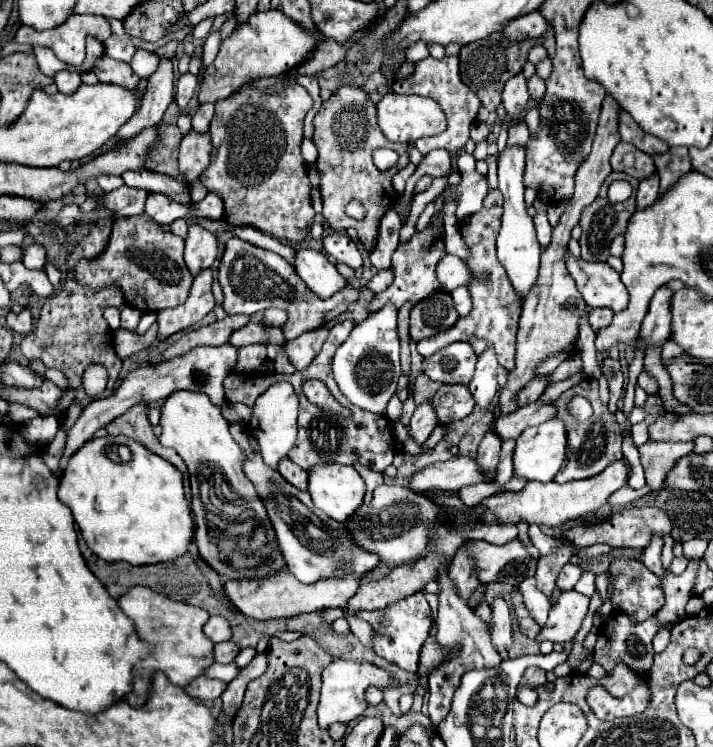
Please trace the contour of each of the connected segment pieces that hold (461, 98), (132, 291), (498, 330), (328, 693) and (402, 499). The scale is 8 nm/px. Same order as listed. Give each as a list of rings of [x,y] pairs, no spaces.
[[[443,56],[441,60],[437,58],[425,58],[417,64],[417,70],[411,78],[407,78],[405,82],[395,82],[393,84],[393,92],[403,92],[403,94],[419,94],[419,96],[429,96],[433,98],[445,112],[447,116],[447,130],[431,136],[431,138],[421,138],[415,142],[417,150],[425,156],[427,152],[435,150],[435,148],[443,148],[447,152],[457,152],[459,148],[465,146],[465,142],[469,140],[469,126],[471,122],[477,118],[477,110],[481,106],[479,98],[461,82],[459,76],[459,56]]]
[[[147,214],[115,220],[105,254],[79,260],[75,264],[75,280],[81,286],[89,286],[93,292],[119,286],[125,304],[145,312],[183,304],[193,284],[193,276],[183,260],[183,240],[171,232],[161,232],[159,224]]]
[[[493,206],[489,210],[483,208],[481,212],[469,218],[467,226],[461,228],[461,234],[471,250],[467,266],[473,272],[473,280],[469,282],[473,310],[469,312],[469,316],[459,318],[449,330],[443,330],[433,338],[425,338],[417,342],[417,352],[421,356],[431,356],[437,350],[449,346],[451,342],[461,340],[461,342],[469,342],[477,356],[481,356],[487,348],[493,348],[497,354],[497,362],[501,366],[505,366],[507,370],[515,368],[515,336],[517,336],[517,320],[521,314],[521,302],[505,274],[505,268],[499,264],[495,254],[495,238],[497,238],[497,230],[501,228],[501,214],[503,214],[501,206]]]
[[[335,660],[323,670],[323,688],[321,688],[321,702],[319,702],[319,724],[321,728],[329,728],[333,722],[353,722],[359,718],[365,708],[365,692],[369,686],[375,686],[379,690],[387,688],[399,688],[403,686],[401,680],[395,680],[387,670],[377,668],[369,662],[351,662],[351,660]]]
[[[379,486],[373,494],[371,504],[363,504],[351,520],[347,520],[347,528],[357,542],[357,546],[379,554],[383,562],[395,564],[411,564],[421,558],[431,540],[429,526],[439,514],[439,506],[435,506],[423,494],[415,494],[409,488],[401,486]]]

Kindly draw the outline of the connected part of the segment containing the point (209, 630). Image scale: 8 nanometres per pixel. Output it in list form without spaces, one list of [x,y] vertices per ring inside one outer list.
[[[211,616],[209,622],[205,624],[203,632],[205,632],[205,636],[207,636],[209,640],[213,640],[215,644],[217,644],[217,642],[231,640],[231,636],[233,636],[233,634],[231,634],[231,624],[229,624],[223,616]]]

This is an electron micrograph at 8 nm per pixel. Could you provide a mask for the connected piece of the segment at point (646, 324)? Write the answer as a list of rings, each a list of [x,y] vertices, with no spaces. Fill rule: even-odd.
[[[661,286],[655,292],[649,304],[649,312],[641,324],[641,334],[637,342],[645,342],[645,346],[651,346],[651,344],[661,344],[669,336],[671,332],[671,310],[669,310],[671,296],[673,296],[673,290],[669,290],[667,286]]]

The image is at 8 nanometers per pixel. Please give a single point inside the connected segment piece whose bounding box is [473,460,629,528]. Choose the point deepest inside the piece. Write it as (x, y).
(551, 504)

